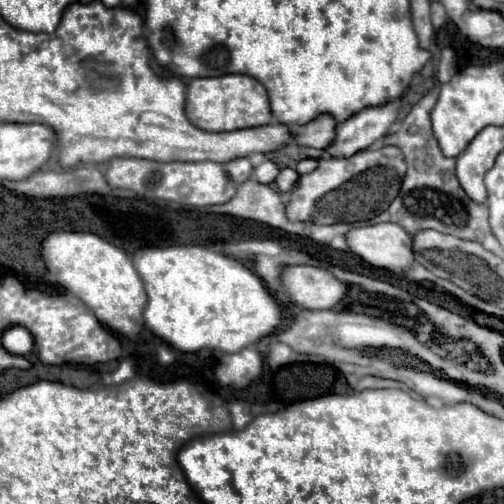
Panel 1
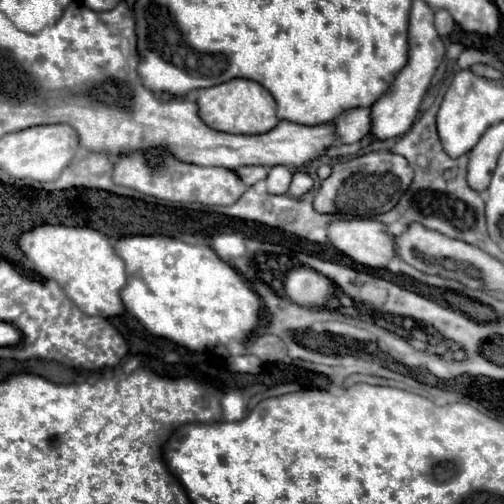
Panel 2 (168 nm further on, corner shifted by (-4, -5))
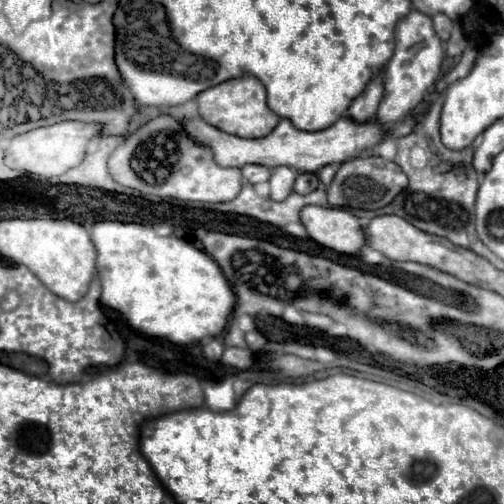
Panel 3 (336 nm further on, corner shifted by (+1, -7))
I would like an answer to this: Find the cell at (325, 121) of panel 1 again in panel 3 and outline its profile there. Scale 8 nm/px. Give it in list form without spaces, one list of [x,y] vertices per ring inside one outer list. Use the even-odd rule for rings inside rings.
[[[377,76],[375,80],[371,80],[371,84],[363,90],[361,96],[357,96],[353,100],[353,104],[347,110],[347,118],[365,124],[375,116],[375,108],[379,106],[379,100],[383,96],[383,80],[381,76]]]

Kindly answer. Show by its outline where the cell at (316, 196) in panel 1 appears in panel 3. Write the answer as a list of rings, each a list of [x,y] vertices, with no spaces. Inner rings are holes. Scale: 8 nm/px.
[[[379,156],[355,158],[355,160],[341,164],[333,182],[327,188],[327,200],[331,206],[349,206],[349,208],[373,210],[373,208],[387,206],[405,186],[407,186],[407,176],[403,174],[403,170],[395,162],[383,160]]]

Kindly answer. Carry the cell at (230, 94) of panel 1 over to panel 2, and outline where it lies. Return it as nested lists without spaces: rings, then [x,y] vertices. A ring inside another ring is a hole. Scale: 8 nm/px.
[[[234,78],[230,82],[198,90],[200,118],[214,130],[230,134],[264,134],[278,124],[276,102],[272,94],[258,82]]]

